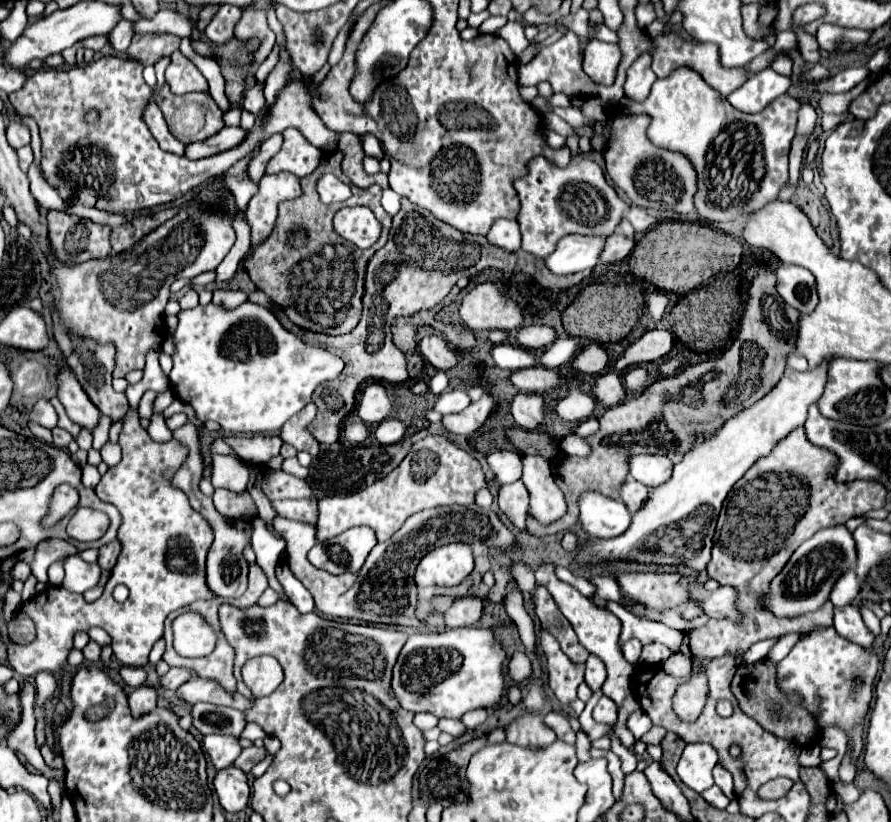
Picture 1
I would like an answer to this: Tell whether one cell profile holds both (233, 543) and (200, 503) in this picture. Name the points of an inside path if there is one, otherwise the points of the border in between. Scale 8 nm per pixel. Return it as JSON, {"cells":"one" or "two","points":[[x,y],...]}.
{"cells":"one","points":[[218,521]]}

